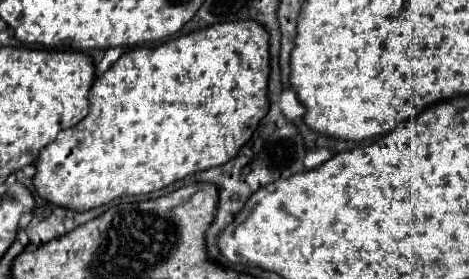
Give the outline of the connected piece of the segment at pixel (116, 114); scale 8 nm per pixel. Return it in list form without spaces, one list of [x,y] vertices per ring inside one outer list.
[[[231,21],[231,23],[217,23],[213,27],[205,27],[201,31],[193,31],[187,35],[181,35],[177,39],[171,39],[159,47],[147,49],[147,47],[135,47],[133,51],[125,51],[113,67],[109,67],[101,77],[97,77],[89,91],[89,113],[85,119],[81,119],[75,127],[65,129],[57,135],[57,139],[47,145],[41,155],[37,157],[33,185],[41,199],[49,201],[51,205],[65,207],[71,211],[89,211],[93,207],[105,205],[121,195],[141,195],[151,193],[161,187],[167,187],[179,179],[183,179],[189,173],[199,173],[203,169],[213,169],[219,165],[225,165],[229,159],[237,155],[237,151],[251,139],[255,133],[261,117],[269,111],[269,99],[267,99],[267,81],[269,81],[269,35],[263,31],[263,27],[255,21]]]

